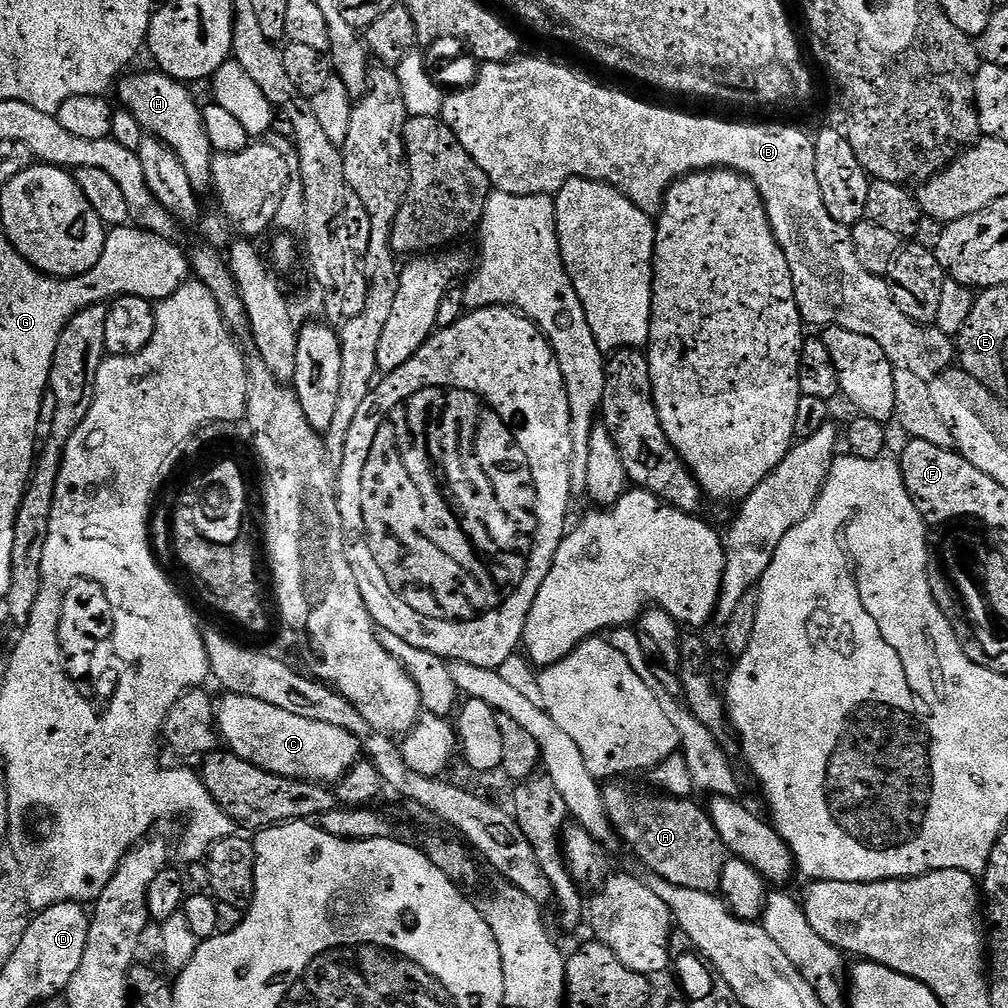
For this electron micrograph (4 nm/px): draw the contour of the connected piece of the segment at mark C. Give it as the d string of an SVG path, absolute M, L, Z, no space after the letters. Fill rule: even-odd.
M233 692L215 701L214 727L219 739L228 743L227 751L231 755L279 776L315 780L325 786L341 781L355 767L362 752L362 741L350 730L330 726L327 722L314 722L310 718L298 718L298 714L270 706L270 702Z

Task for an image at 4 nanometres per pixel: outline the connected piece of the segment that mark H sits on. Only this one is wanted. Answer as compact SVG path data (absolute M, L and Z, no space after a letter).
M159 70L151 71L136 72L133 76L125 75L119 81L120 104L138 120L145 133L156 136L163 144L169 144L175 150L182 166L186 168L186 174L190 176L193 188L207 189L212 182L214 149L206 134L201 105L196 105L195 98L188 93L187 83L165 76Z

